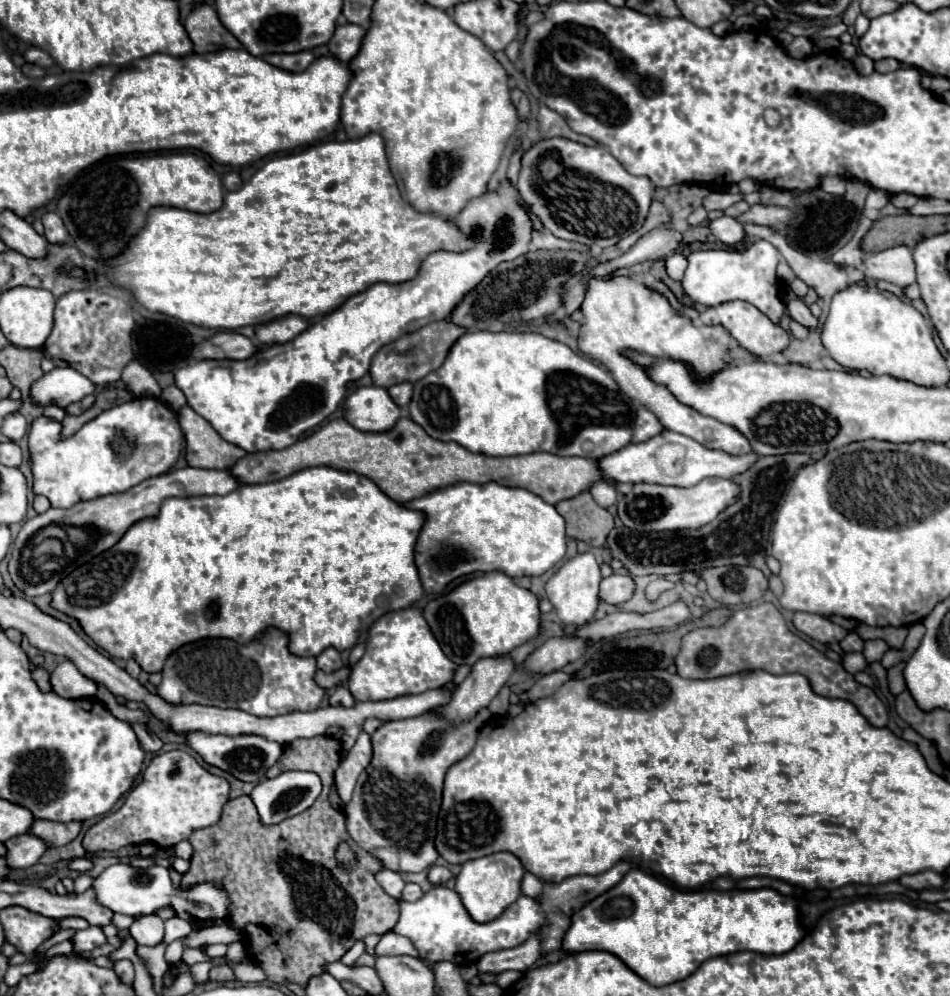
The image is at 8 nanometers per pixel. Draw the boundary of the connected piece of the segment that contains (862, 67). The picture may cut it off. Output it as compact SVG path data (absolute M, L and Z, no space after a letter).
M862 53L854 59L854 65L856 65L856 69L858 69L862 75L870 75L870 73L874 71L874 61L872 61L870 57L862 55Z

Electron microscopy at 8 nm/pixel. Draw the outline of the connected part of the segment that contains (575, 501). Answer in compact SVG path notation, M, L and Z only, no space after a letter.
M590 491L560 501L556 509L558 513L562 513L562 517L566 517L568 535L588 545L602 547L606 543L608 533L614 529L614 517L606 509L596 505Z

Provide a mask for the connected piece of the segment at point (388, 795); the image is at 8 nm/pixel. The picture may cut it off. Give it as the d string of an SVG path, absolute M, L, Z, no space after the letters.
M482 709L478 717L474 717L472 721L462 725L452 725L450 721L442 719L440 713L426 713L414 719L382 723L374 731L372 735L374 759L368 765L368 769L360 775L354 795L350 803L344 807L344 817L346 817L348 835L372 857L376 857L382 867L396 873L420 873L438 859L434 839L436 839L438 811L442 803L444 775L456 761L464 759L472 751L476 735L488 717L490 711Z

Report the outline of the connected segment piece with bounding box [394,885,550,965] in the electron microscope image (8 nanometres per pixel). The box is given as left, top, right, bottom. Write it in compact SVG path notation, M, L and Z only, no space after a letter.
M434 885L418 901L400 901L400 919L394 933L408 937L424 961L452 961L452 963L476 963L482 955L522 945L532 933L548 925L550 909L532 897L518 897L504 913L488 923L476 923L460 901L454 889Z

